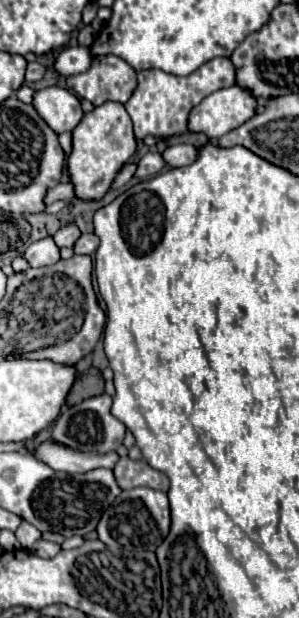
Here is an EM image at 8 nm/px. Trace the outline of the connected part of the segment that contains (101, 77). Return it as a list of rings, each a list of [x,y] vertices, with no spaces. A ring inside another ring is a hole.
[[[114,54],[96,56],[84,74],[68,78],[68,90],[94,106],[104,102],[126,104],[132,90],[136,90],[136,70]]]

